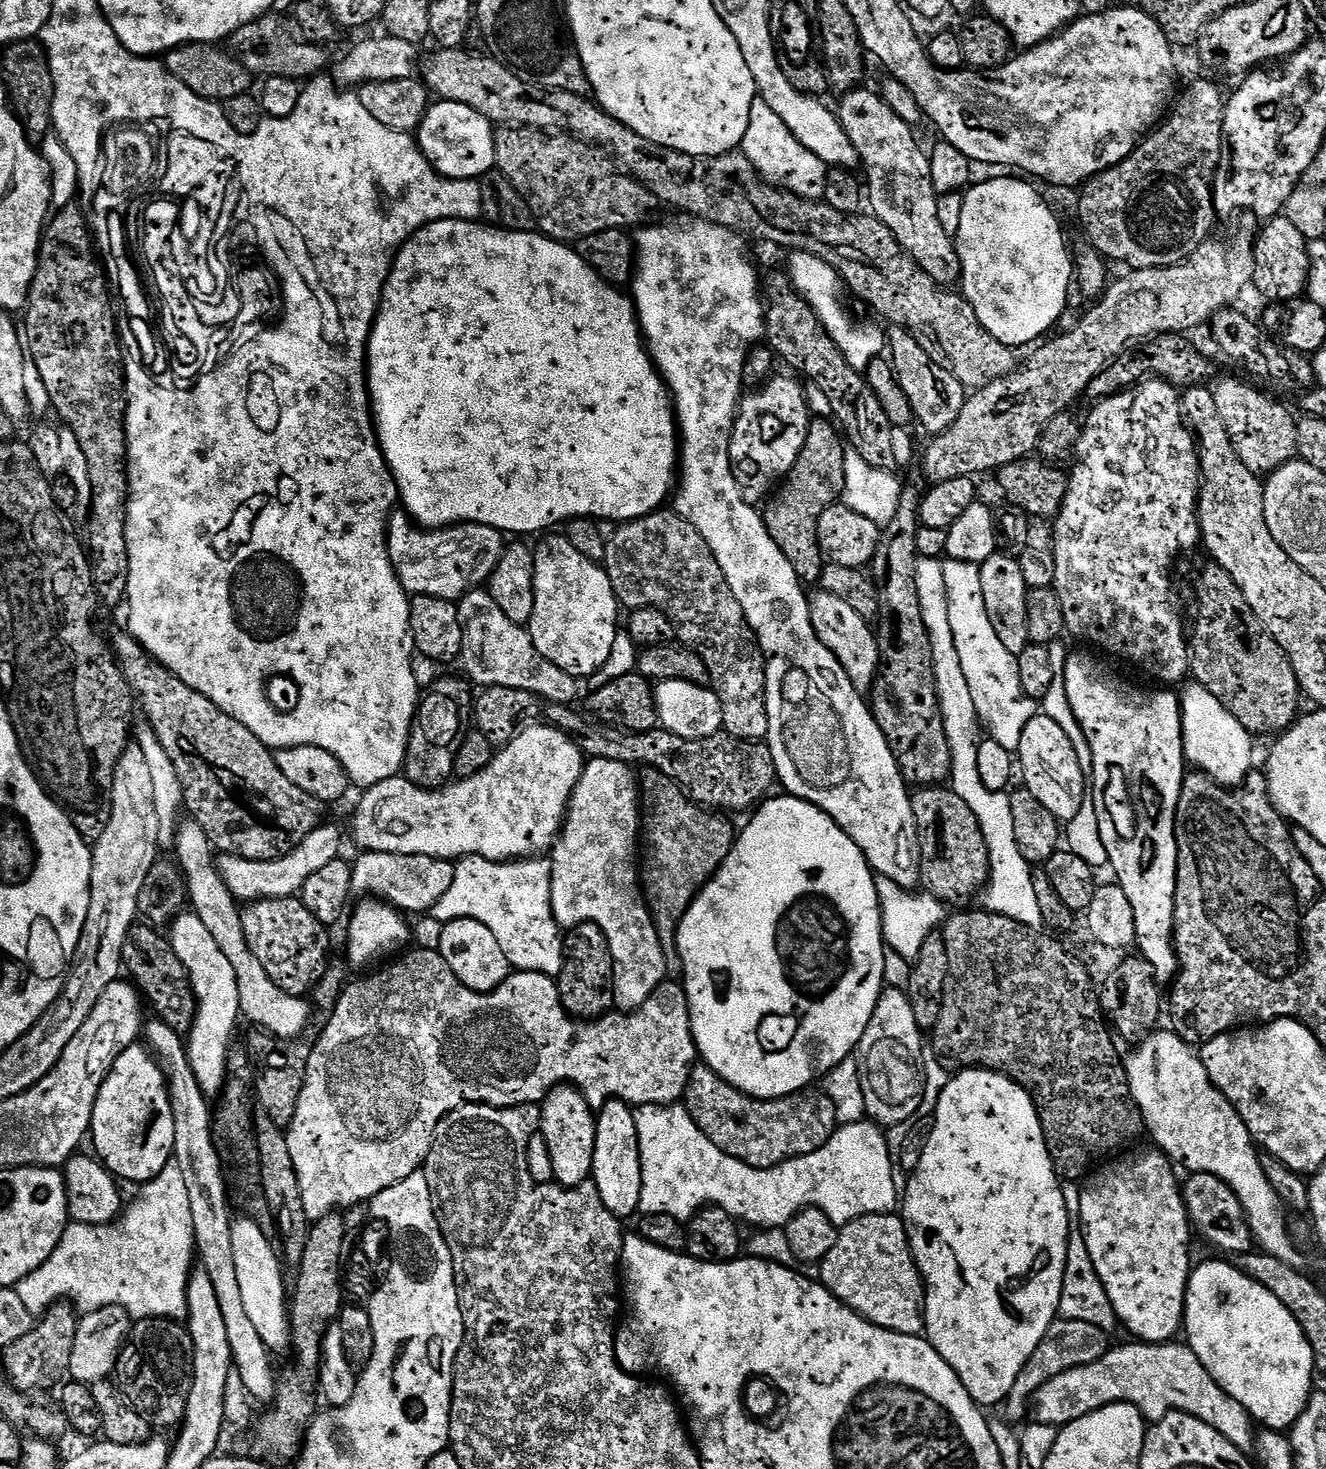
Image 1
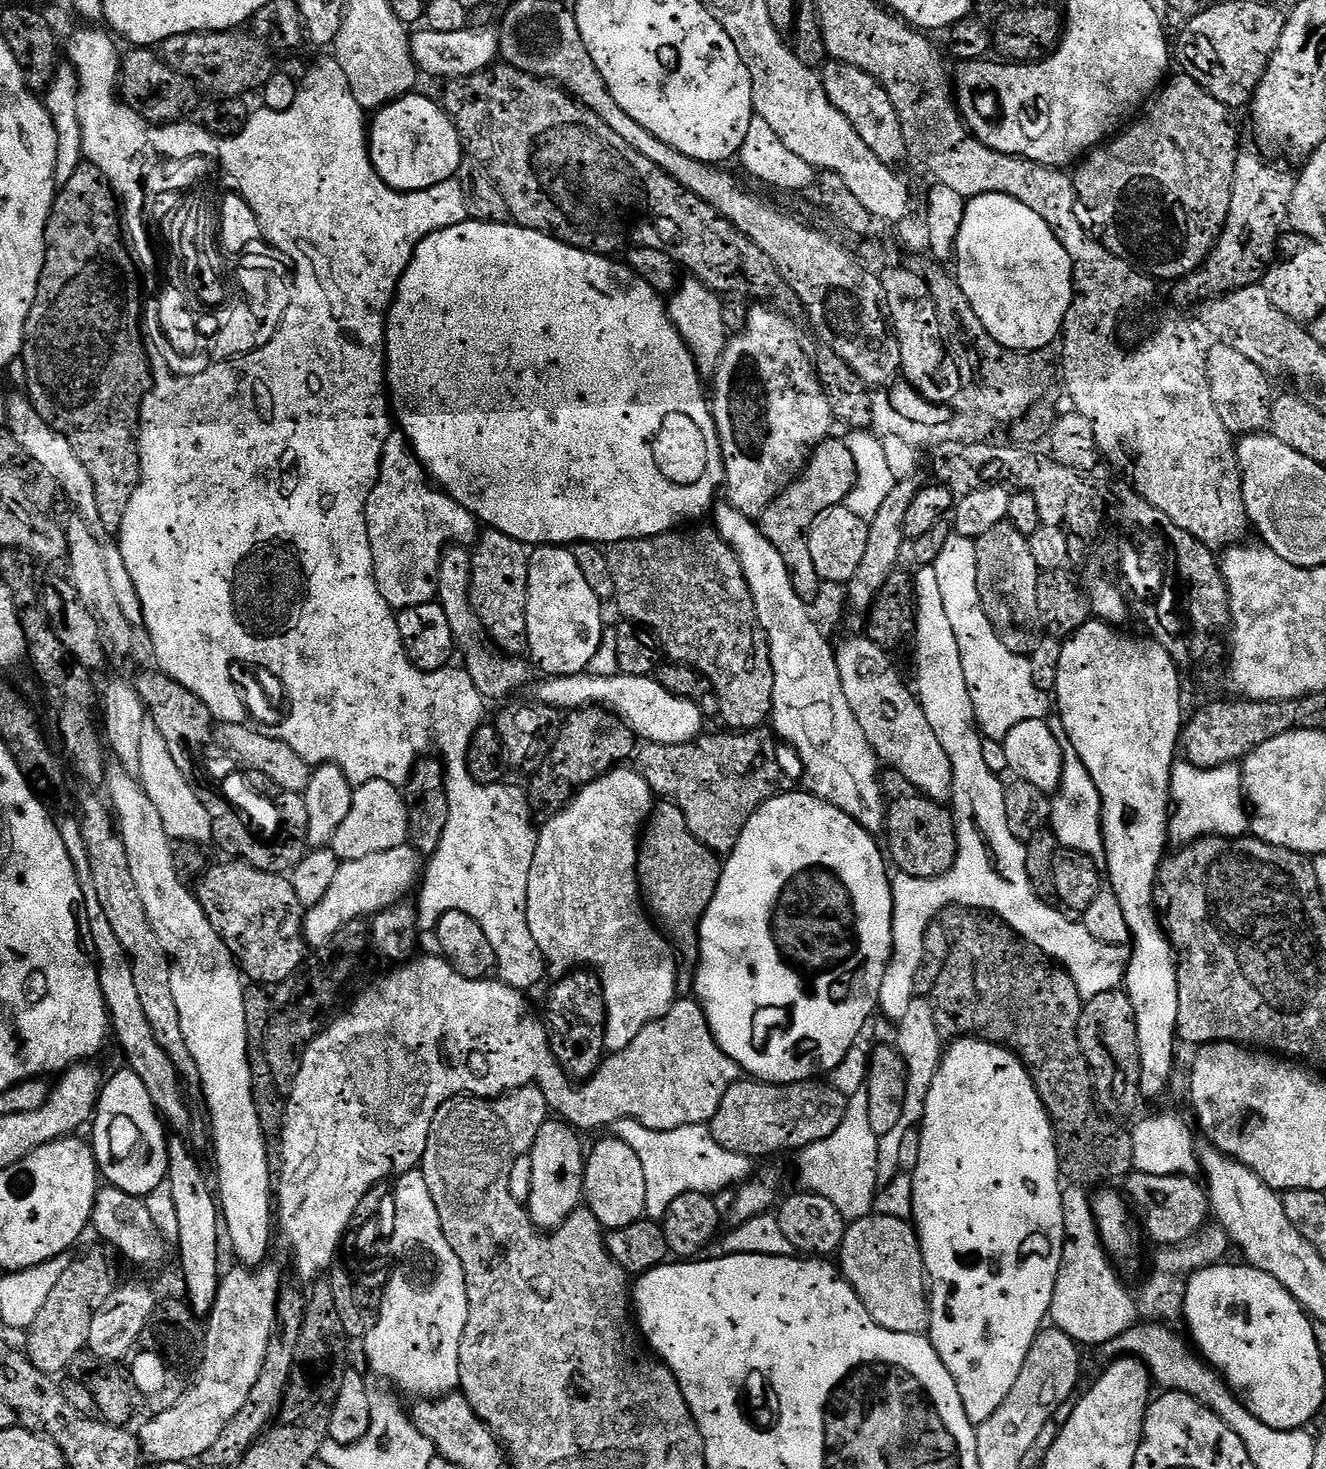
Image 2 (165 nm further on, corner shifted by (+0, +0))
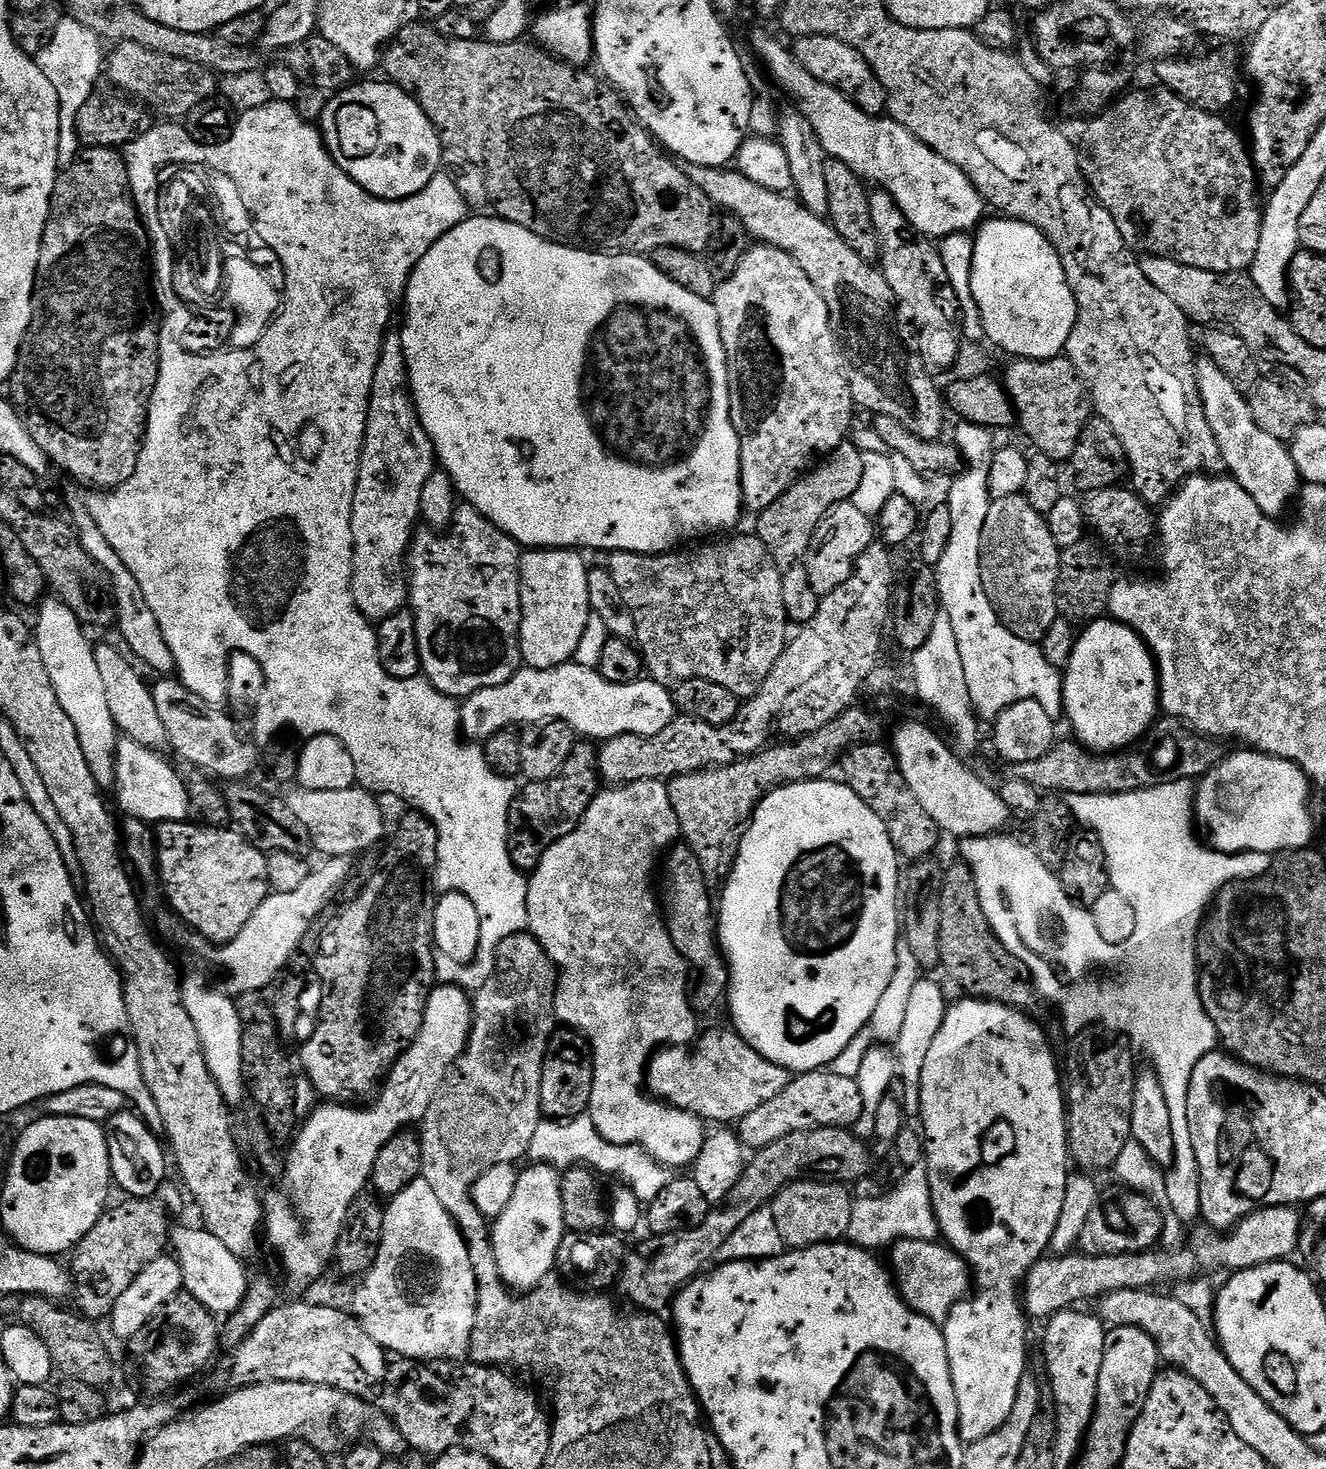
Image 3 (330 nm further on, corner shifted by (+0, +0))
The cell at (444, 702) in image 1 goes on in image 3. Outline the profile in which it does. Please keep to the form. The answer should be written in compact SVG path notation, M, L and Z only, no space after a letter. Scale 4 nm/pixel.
M412 810L407 813L409 816L400 824L400 829L387 841L388 849L384 852L384 861L380 864L380 869L368 880L368 885L353 898L352 904L348 904L340 912L340 917L336 920L336 925L332 928L332 956L324 960L328 969L324 972L324 984L328 987L328 993L324 996L324 1001L320 1004L320 1021L316 1024L316 1029L312 1032L312 1037L304 1044L304 1049L300 1052L300 1064L304 1067L304 1072L308 1075L310 1083L316 1087L316 1092L328 1102L352 1102L355 1096L364 1096L375 1093L378 1085L388 1075L388 1069L392 1067L394 1061L408 1049L414 1042L418 1030L422 1026L424 1017L424 1007L428 1001L428 996L432 989L437 987L436 980L436 960L438 953L435 949L436 939L434 938L434 914L436 913L436 901L438 899L436 886L431 875L424 871L435 869L438 862L438 830L432 825L431 820L427 820L422 813Z

